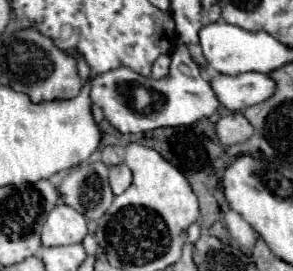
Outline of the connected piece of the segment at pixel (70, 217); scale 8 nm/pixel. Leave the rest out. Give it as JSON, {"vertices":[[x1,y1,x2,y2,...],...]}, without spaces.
{"vertices":[[60,203,50,211,42,227,42,245,56,247,56,245,82,243,86,233,88,233,88,225,82,213]]}

